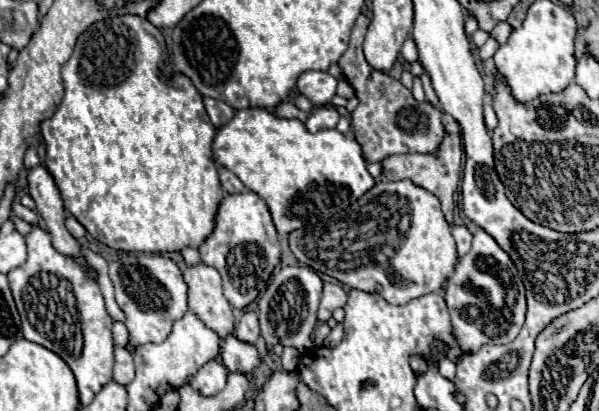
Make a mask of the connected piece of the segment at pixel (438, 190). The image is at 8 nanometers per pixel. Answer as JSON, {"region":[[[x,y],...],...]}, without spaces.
{"region":[[[445,135],[445,141],[441,143],[441,149],[437,151],[437,157],[433,155],[421,155],[421,153],[407,153],[407,155],[393,155],[383,159],[383,175],[389,181],[403,181],[409,179],[417,187],[423,187],[431,191],[443,207],[445,221],[453,223],[453,209],[455,209],[455,193],[459,187],[459,173],[461,173],[461,137],[459,135]]]}

